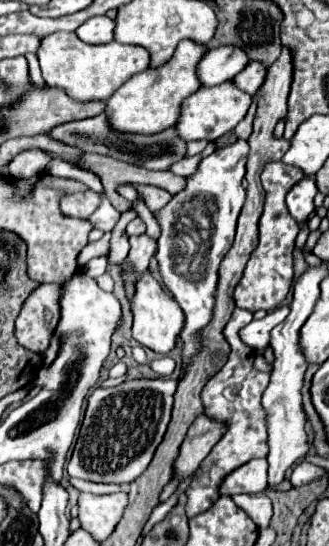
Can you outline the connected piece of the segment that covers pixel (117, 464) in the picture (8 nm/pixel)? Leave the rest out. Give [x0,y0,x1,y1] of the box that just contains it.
[68,379,178,485]

